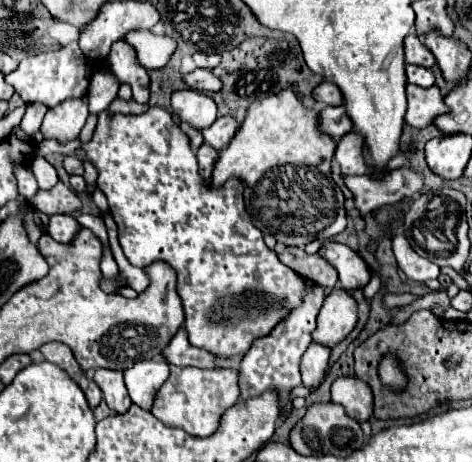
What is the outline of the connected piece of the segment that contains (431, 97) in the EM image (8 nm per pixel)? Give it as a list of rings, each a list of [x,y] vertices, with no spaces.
[[[408,84],[406,96],[408,96],[406,122],[412,128],[424,128],[424,126],[432,124],[434,116],[448,112],[448,106],[444,106],[444,100],[442,100],[438,86],[422,88],[416,84]]]

